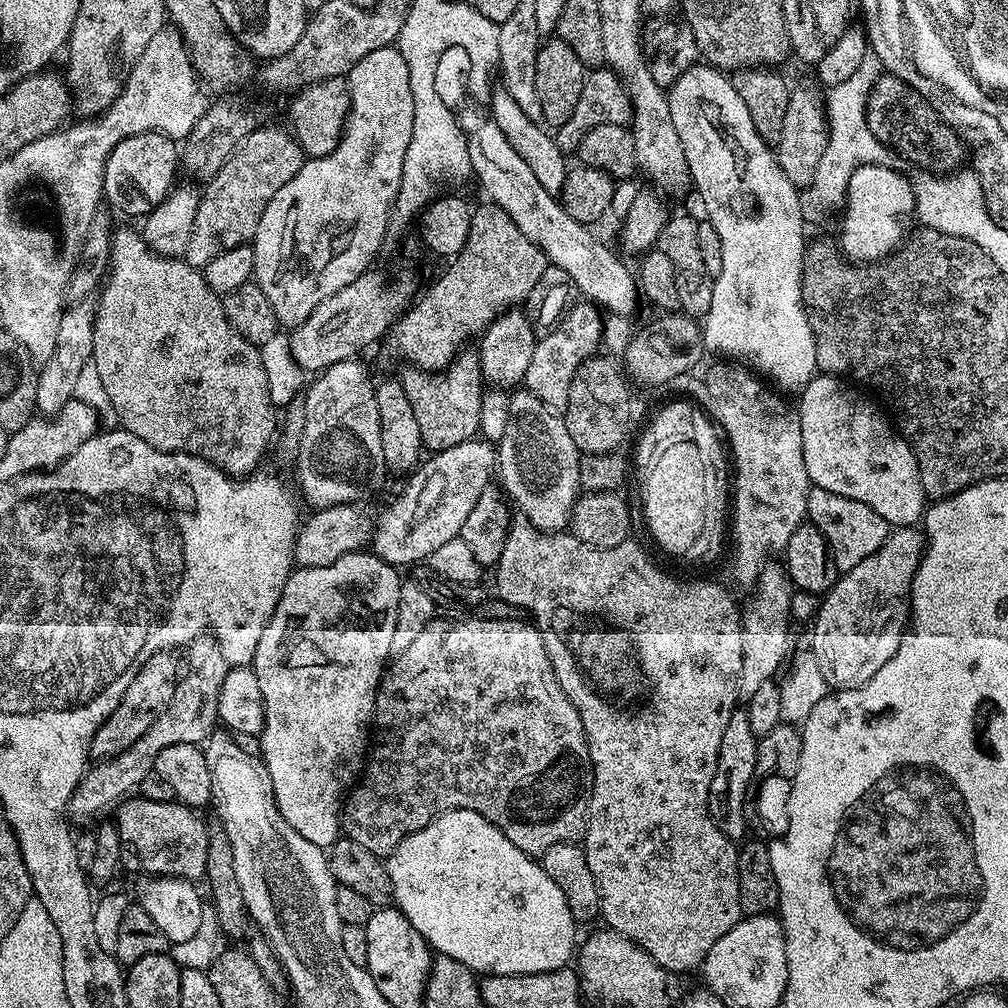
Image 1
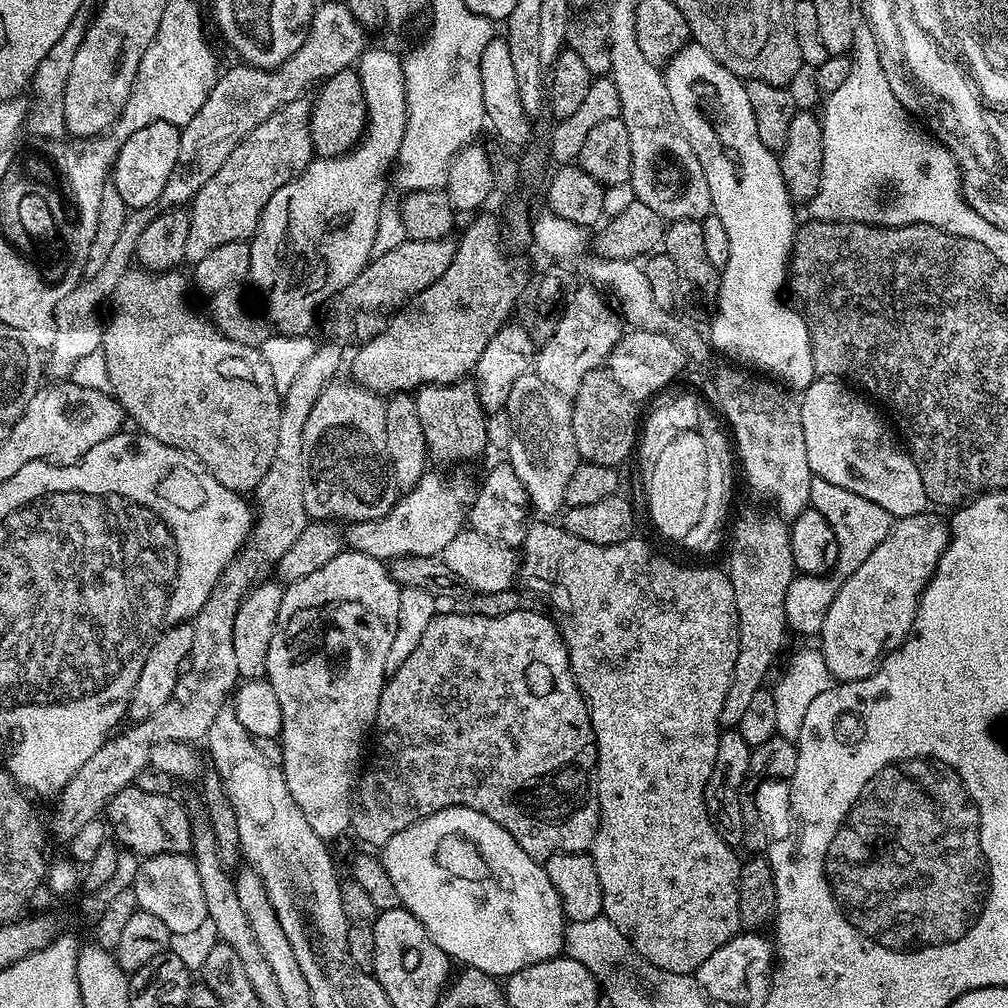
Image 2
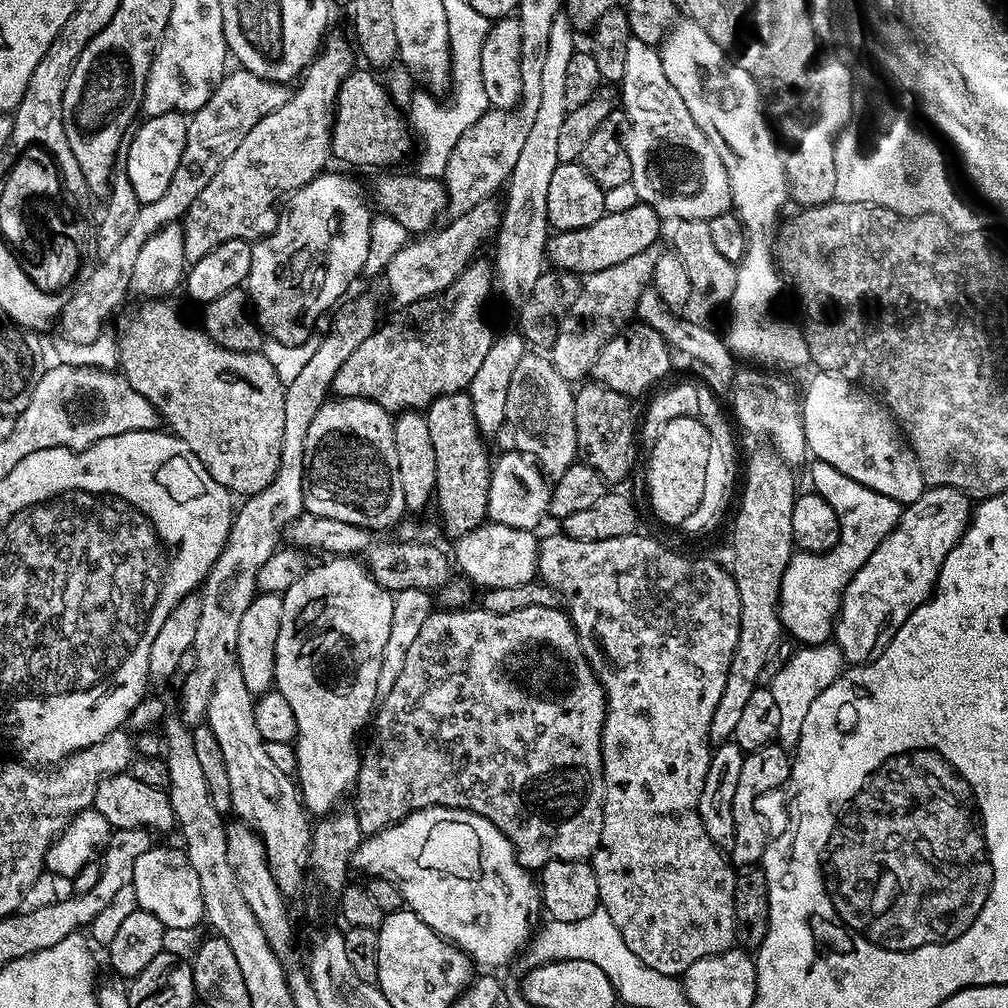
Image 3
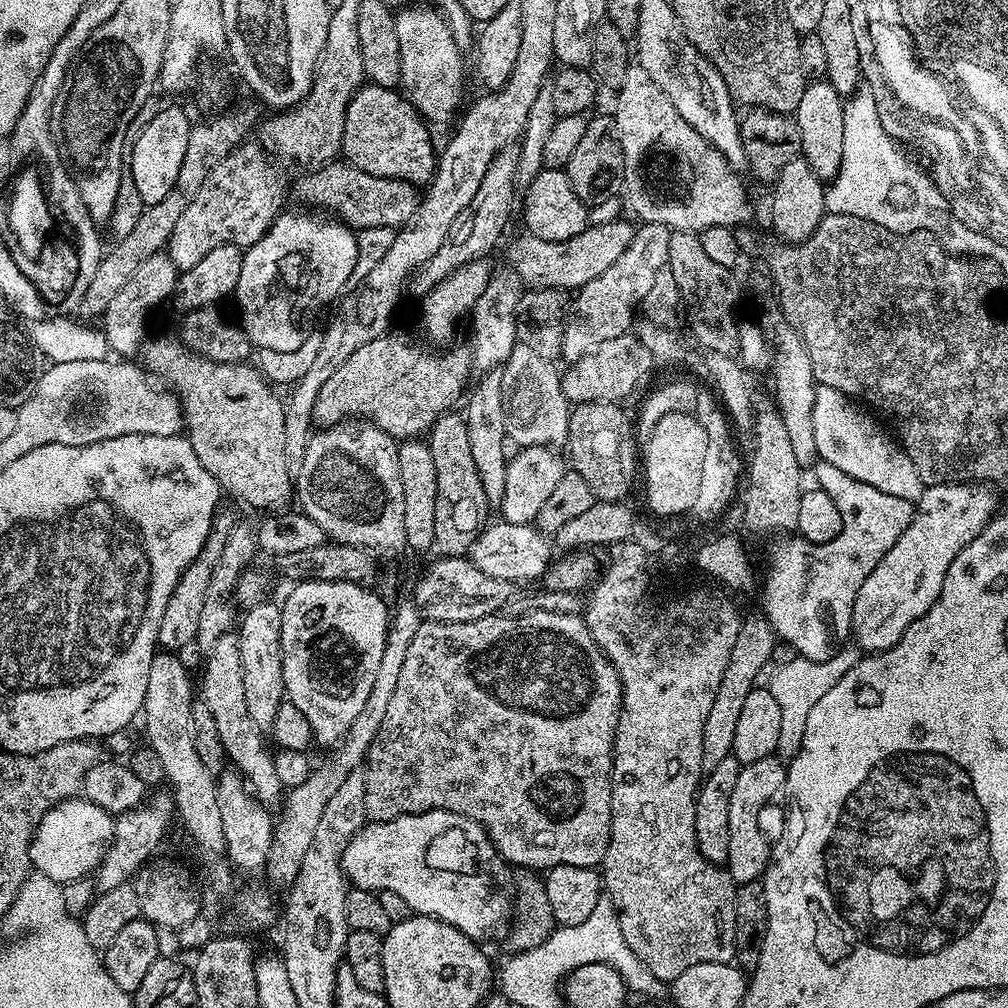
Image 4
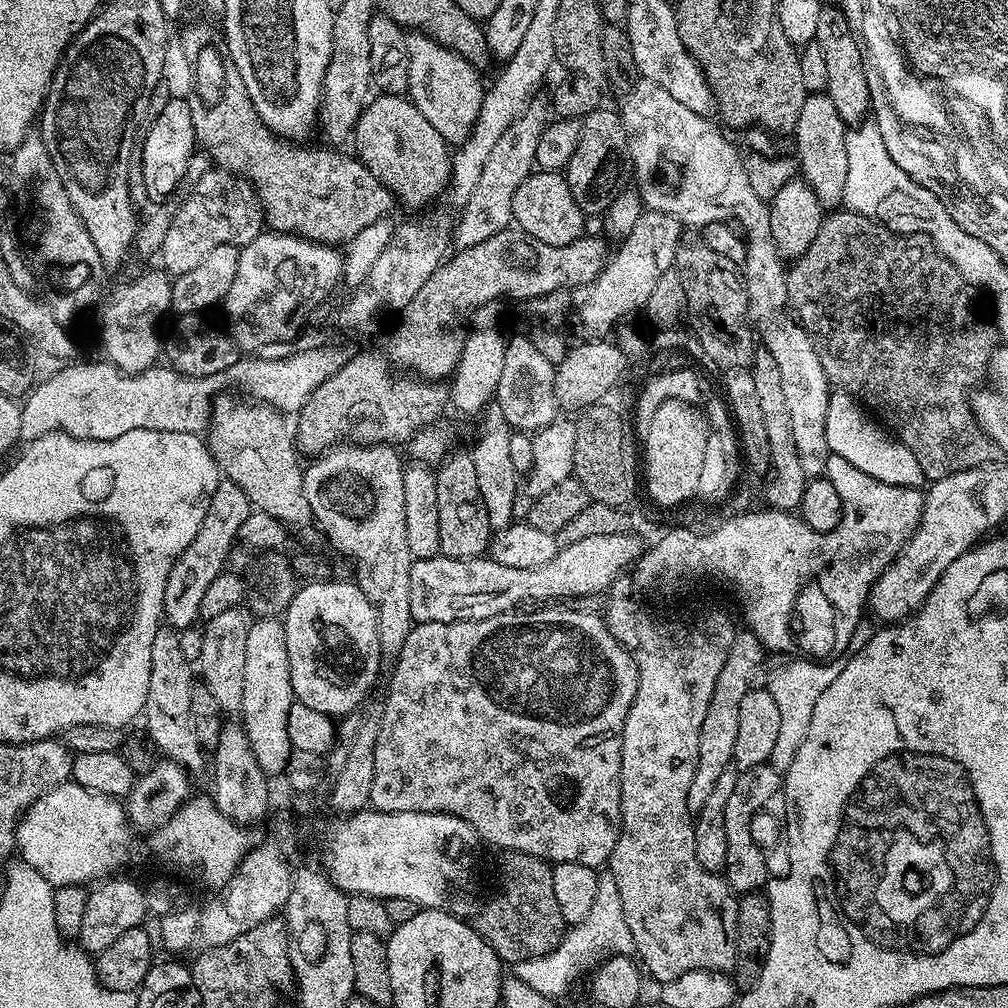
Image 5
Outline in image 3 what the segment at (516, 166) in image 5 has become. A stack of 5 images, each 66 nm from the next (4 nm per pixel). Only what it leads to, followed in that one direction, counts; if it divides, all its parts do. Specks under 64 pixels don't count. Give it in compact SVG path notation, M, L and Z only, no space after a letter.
M495 199L484 200L472 210L455 217L450 222L453 224L446 225L441 232L433 231L423 238L413 239L398 250L382 271L383 278L388 279L388 292L397 300L397 305L430 300L445 292L458 278L458 274L472 263L479 253L476 251L487 240L489 243L495 237L500 228L501 211L501 205Z

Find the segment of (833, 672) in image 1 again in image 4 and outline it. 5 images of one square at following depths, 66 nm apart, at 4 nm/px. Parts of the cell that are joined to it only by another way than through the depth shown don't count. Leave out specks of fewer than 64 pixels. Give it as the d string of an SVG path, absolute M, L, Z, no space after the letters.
M930 484L915 501L912 521L902 538L886 550L882 562L870 570L870 578L862 582L854 598L851 635L865 653L875 654L893 648L902 634L940 596L942 582L950 562L982 534L993 516L997 515L997 493L987 484Z

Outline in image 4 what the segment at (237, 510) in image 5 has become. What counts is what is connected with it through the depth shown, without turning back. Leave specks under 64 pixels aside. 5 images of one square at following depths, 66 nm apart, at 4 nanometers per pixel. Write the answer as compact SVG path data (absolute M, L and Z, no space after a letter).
M217 511L212 520L212 529L194 562L178 578L178 586L174 586L174 594L170 594L170 602L166 602L166 610L162 613L162 622L158 622L157 645L164 650L175 650L186 646L186 642L196 639L198 621L202 618L202 606L206 602L206 590L210 590L210 576L214 574L214 566L218 566L218 558L222 558L222 550L226 540L234 530L238 516L232 512Z

